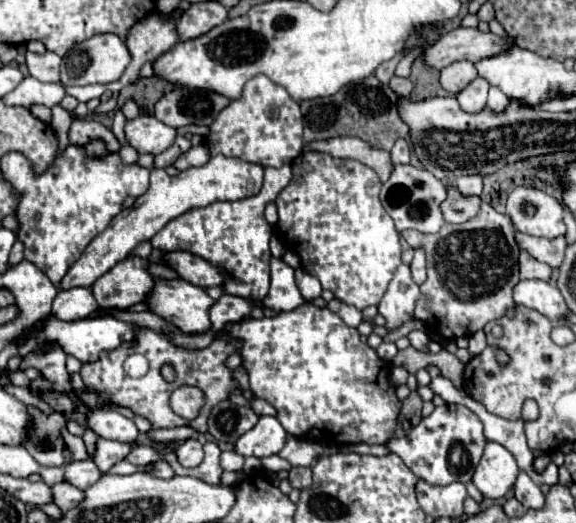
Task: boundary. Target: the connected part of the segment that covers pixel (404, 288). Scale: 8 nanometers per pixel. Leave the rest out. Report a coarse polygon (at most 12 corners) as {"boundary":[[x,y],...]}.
{"boundary":[[401,263],[379,303],[387,329],[413,317],[419,285]]}

